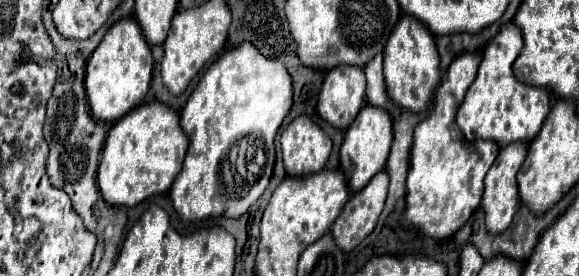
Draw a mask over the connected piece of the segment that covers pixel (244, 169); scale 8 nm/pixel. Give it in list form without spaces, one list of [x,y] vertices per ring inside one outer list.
[[[243,42],[241,46],[233,48],[231,52],[225,52],[221,58],[217,58],[209,68],[207,72],[201,76],[197,88],[193,90],[191,98],[187,100],[183,112],[181,112],[181,128],[185,130],[185,134],[189,136],[189,150],[187,150],[187,156],[185,156],[185,162],[183,162],[183,168],[181,172],[177,174],[173,186],[171,186],[171,202],[173,202],[173,208],[177,210],[177,214],[181,216],[181,220],[185,224],[189,222],[195,222],[195,220],[203,220],[203,218],[209,218],[209,216],[227,216],[227,218],[239,218],[243,216],[251,204],[265,192],[267,184],[269,184],[269,178],[273,174],[273,164],[275,164],[275,134],[283,122],[283,118],[287,116],[289,108],[293,104],[293,84],[291,84],[291,76],[287,72],[287,68],[279,62],[279,60],[271,60],[271,58],[265,58],[253,44],[249,42]]]

